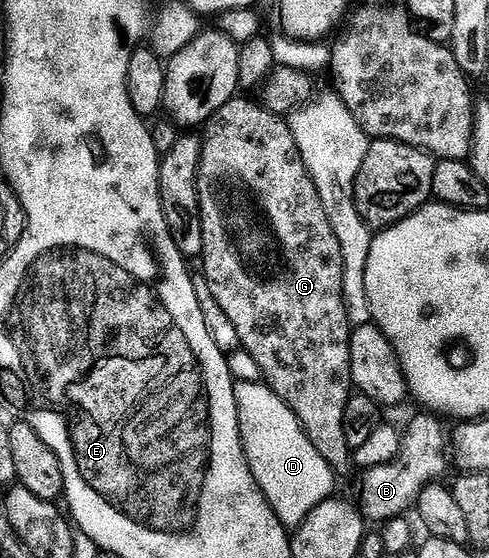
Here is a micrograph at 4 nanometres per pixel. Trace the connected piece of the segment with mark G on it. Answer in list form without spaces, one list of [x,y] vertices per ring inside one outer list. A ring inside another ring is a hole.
[[[234,97],[227,101],[214,115],[209,118],[208,123],[204,124],[203,134],[201,135],[201,156],[197,164],[199,173],[197,174],[197,188],[199,189],[199,205],[201,206],[201,224],[203,225],[203,264],[205,263],[205,279],[209,282],[209,295],[217,302],[217,307],[229,318],[229,323],[233,326],[233,331],[237,334],[237,339],[241,342],[241,347],[253,358],[255,366],[261,370],[260,378],[267,384],[273,392],[284,401],[295,413],[299,425],[307,433],[311,445],[319,449],[319,457],[327,461],[327,465],[333,468],[334,472],[341,473],[351,467],[351,448],[347,445],[347,436],[343,430],[343,413],[347,409],[349,396],[354,394],[355,388],[351,377],[351,349],[349,348],[349,337],[351,334],[351,324],[349,322],[349,310],[345,304],[345,293],[343,291],[343,253],[339,249],[339,237],[331,229],[331,221],[323,209],[323,201],[319,197],[319,189],[315,189],[315,181],[309,175],[309,170],[305,168],[303,157],[295,145],[295,137],[291,133],[288,122],[280,115],[272,115],[267,108],[262,107],[260,102],[249,99]],[[227,169],[233,169],[233,179],[237,179],[237,189],[239,189],[239,179],[243,179],[243,193],[247,191],[245,187],[253,189],[259,197],[257,203],[263,205],[263,215],[265,215],[265,231],[271,233],[267,239],[231,239],[231,231],[219,233],[217,237],[225,239],[207,239],[207,231],[213,231],[215,227],[223,227],[221,221],[221,209],[219,209],[219,199],[217,199],[217,181],[215,177],[223,177]]]

